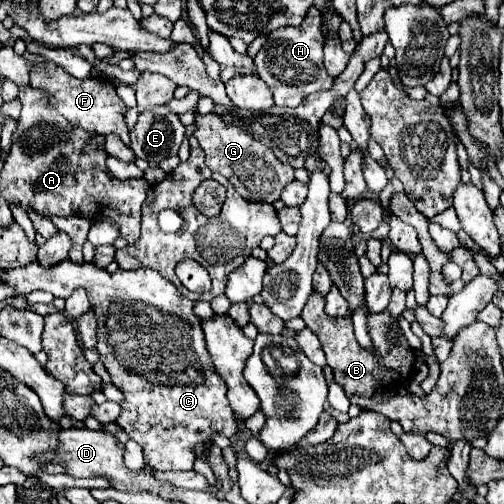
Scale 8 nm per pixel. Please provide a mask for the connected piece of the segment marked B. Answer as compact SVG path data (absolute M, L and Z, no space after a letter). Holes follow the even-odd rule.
M313 293L309 297L309 301L301 313L301 319L319 337L321 347L327 355L327 363L335 371L335 383L343 387L347 397L353 397L353 393L357 393L359 397L371 397L379 387L395 387L395 385L407 381L409 377L413 377L413 373L415 373L415 361L417 361L415 351L409 345L403 331L393 333L393 327L391 327L393 317L389 317L387 309L383 313L377 313L377 315L369 313L369 317L367 317L367 331L369 331L369 337L373 341L373 351L367 351L357 343L351 317L329 317L325 313L325 297L319 293ZM391 351L403 353L407 359L389 357ZM405 363L409 363L409 365L405 367Z

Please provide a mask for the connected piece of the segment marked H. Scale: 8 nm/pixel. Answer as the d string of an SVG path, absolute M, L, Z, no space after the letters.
M315 7L309 9L309 15L297 27L277 29L269 35L269 41L255 55L257 75L269 85L275 105L279 107L297 107L309 93L331 89L333 77L325 73L323 65L323 35L321 35L321 17Z

